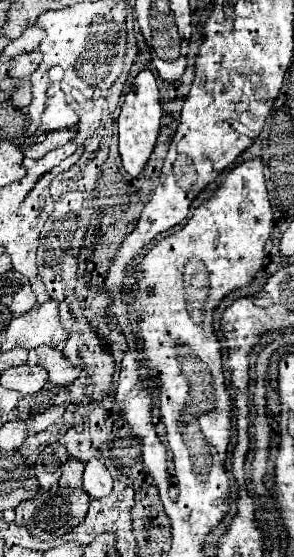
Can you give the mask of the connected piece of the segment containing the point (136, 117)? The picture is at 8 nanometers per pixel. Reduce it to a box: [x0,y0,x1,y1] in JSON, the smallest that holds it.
[119,69,161,177]

